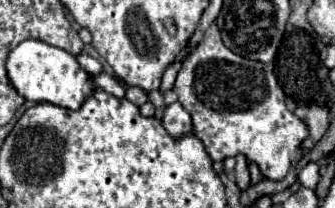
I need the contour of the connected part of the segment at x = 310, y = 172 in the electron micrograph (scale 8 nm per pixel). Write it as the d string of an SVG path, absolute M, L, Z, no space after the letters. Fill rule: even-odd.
M307 163L301 173L299 173L299 183L309 187L309 189L315 189L319 181L319 166L317 163Z

